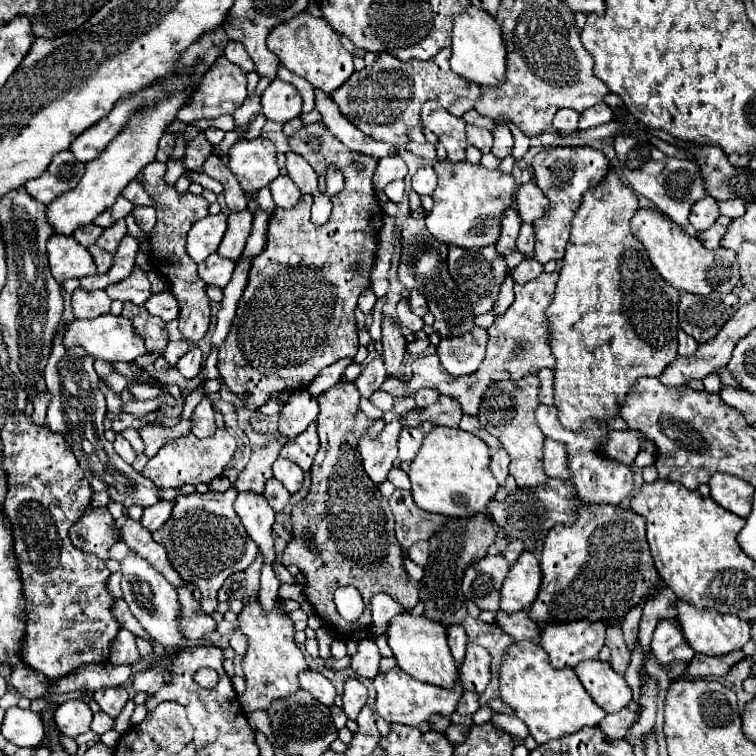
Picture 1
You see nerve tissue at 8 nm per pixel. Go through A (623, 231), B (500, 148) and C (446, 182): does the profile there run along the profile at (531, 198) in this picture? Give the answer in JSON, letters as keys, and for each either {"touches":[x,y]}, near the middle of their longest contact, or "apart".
{"A":"apart","B":"apart","C":{"touches":[513,194]}}

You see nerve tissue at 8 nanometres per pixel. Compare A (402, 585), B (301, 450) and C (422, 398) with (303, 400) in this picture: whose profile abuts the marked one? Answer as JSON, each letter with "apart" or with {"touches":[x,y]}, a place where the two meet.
{"A":{"touches":[319,409]},"B":{"touches":[304,431]},"C":"apart"}

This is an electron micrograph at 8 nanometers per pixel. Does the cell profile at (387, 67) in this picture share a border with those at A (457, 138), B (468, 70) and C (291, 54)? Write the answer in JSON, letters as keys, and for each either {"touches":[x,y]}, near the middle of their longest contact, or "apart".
{"A":{"touches":[441,107]},"B":{"touches":[460,75]},"C":{"touches":[342,83]}}

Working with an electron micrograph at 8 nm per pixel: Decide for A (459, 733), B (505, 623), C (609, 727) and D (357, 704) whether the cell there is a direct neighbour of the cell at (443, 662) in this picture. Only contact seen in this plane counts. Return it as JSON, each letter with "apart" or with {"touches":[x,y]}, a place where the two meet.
{"A":"apart","B":"apart","C":"apart","D":"apart"}

